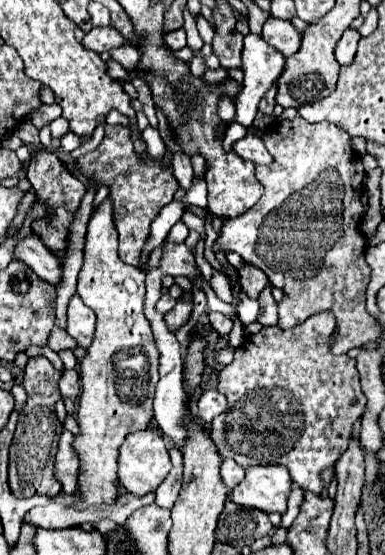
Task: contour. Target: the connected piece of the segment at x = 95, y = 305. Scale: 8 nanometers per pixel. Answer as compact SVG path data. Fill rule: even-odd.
M104 199L88 223L84 265L78 275L78 295L84 305L96 313L96 333L80 361L82 387L74 413L80 429L72 441L72 449L80 459L76 495L82 497L74 503L76 509L116 501L118 447L130 431L148 429L154 417L152 399L158 383L158 351L150 323L144 317L144 277L138 267L126 265L118 257L118 231L112 219L112 203Z

